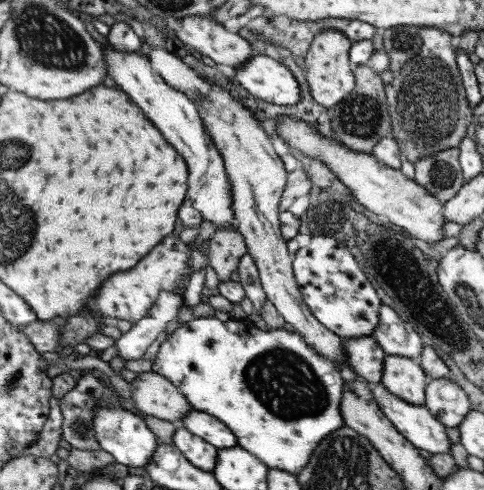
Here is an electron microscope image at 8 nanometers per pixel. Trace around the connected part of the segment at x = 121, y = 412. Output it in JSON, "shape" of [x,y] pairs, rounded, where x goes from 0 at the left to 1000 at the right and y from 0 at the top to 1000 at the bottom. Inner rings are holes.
{"shape":[[[196,831],[192,843],[192,880],[196,898],[205,906],[205,916],[225,924],[229,933],[250,949],[267,953],[300,953],[320,920],[326,904],[312,878],[304,873],[304,865],[285,847],[279,847],[254,833],[229,831]]]}

